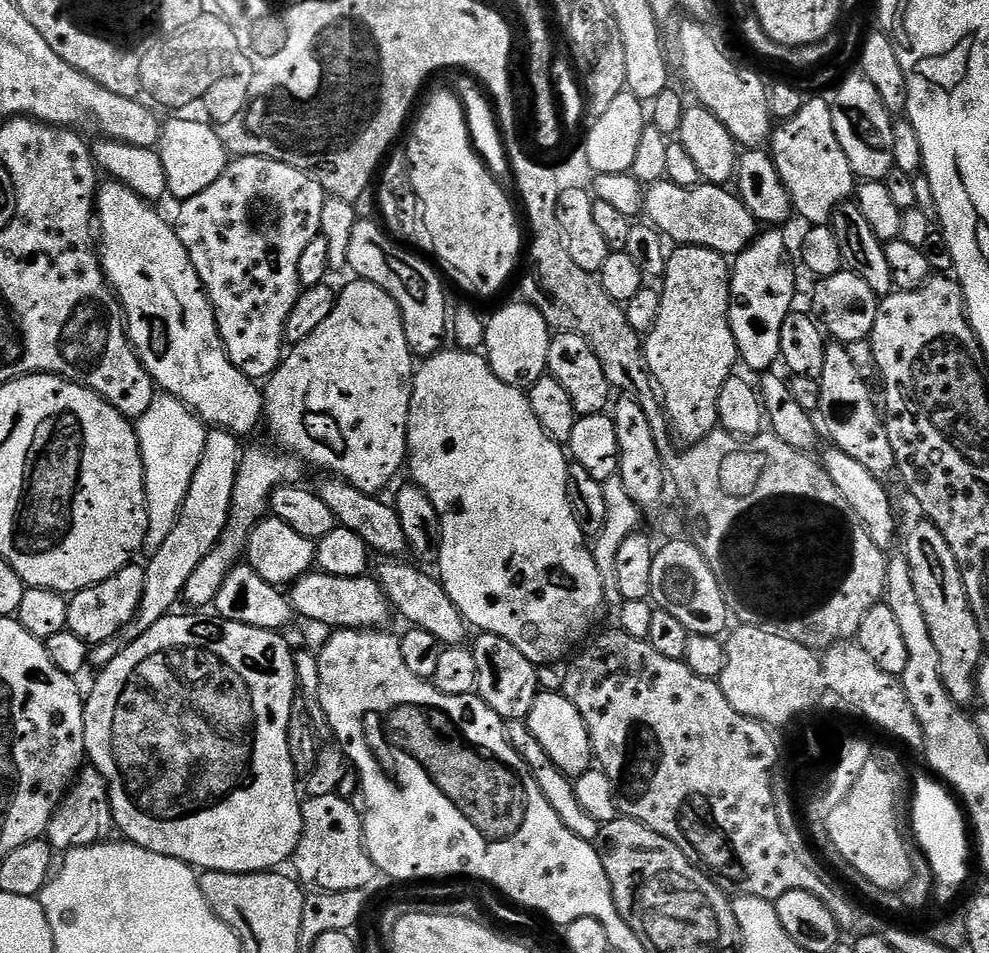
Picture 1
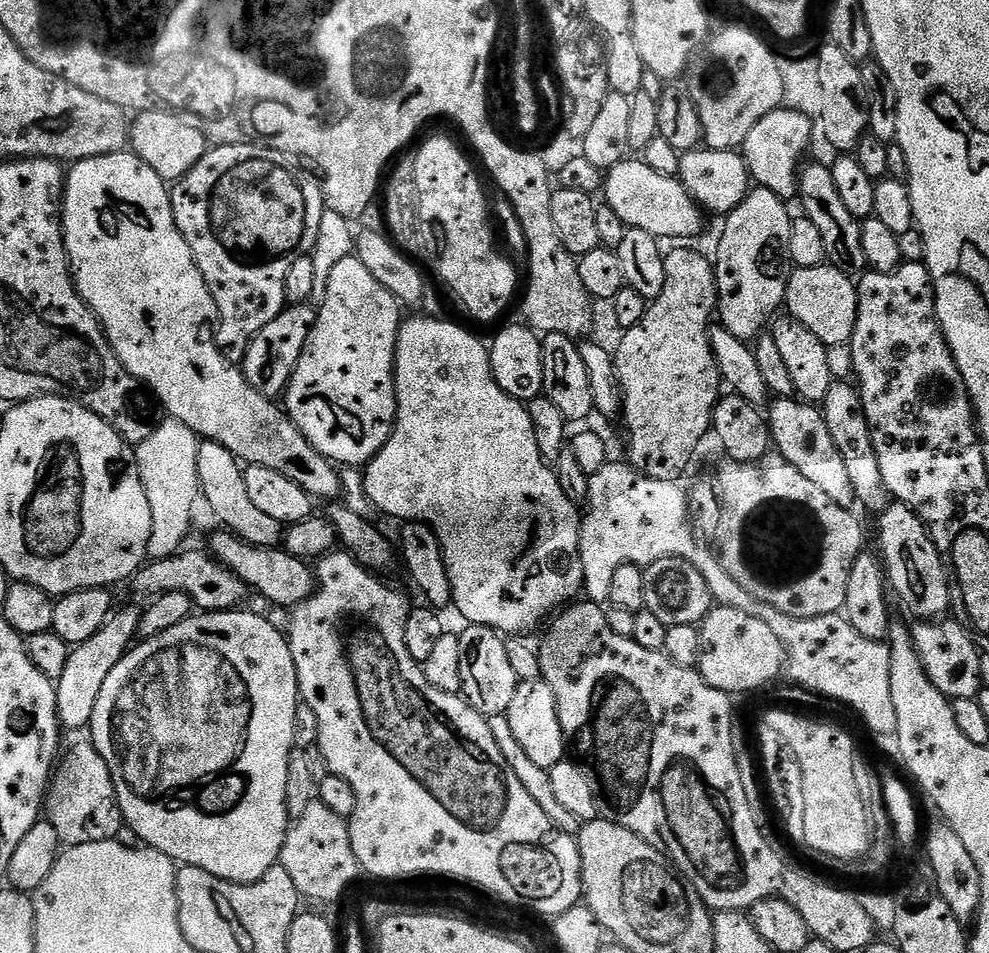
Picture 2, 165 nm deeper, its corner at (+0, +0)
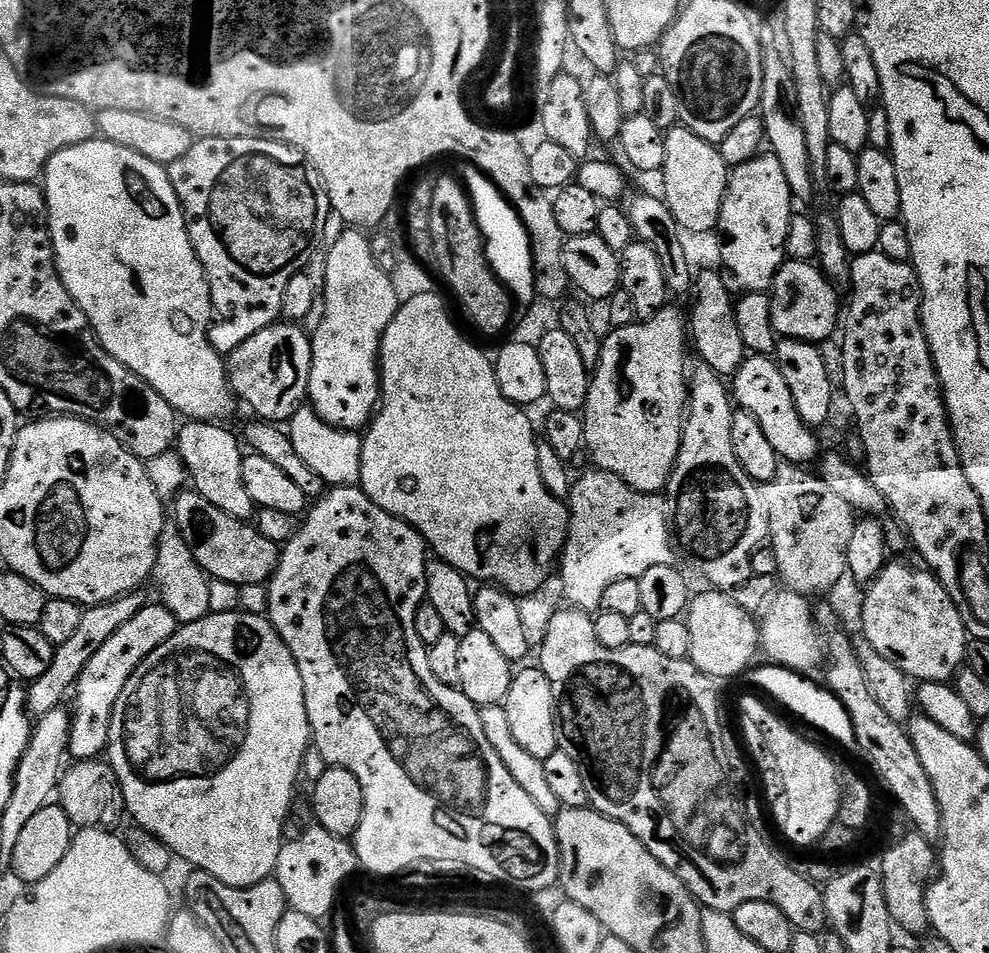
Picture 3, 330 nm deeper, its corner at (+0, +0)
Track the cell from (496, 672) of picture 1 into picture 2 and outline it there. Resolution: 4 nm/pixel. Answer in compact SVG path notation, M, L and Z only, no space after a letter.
M468 624L465 632L459 633L462 646L462 695L474 710L486 718L507 713L510 702L514 702L518 675L516 664L506 654L505 637L495 628L481 624Z

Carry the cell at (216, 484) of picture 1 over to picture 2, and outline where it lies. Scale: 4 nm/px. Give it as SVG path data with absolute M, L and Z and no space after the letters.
M124 608L113 611L108 621L94 634L94 638L86 638L86 642L75 645L66 658L66 670L62 670L62 678L56 685L56 717L60 719L61 729L76 732L79 728L87 729L94 718L94 706L98 703L98 694L102 694L102 685L114 666L133 647L140 630L141 609Z

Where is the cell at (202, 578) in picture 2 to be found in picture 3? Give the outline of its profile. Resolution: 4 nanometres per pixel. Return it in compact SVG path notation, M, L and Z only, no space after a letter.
M134 591L126 596L114 598L105 604L94 604L83 609L82 622L78 622L75 633L66 642L55 645L50 670L46 670L46 674L42 674L42 678L33 680L27 685L26 707L33 717L45 716L50 714L50 710L61 707L63 699L67 694L69 697L69 694L75 689L76 681L79 680L86 662L90 662L90 658L94 658L94 654L98 654L102 642L106 642L106 638L110 638L110 634L114 634L114 630L126 626L126 622L130 622L130 618L134 618L134 614L138 614L138 610L144 607L146 600L140 595L139 591Z

